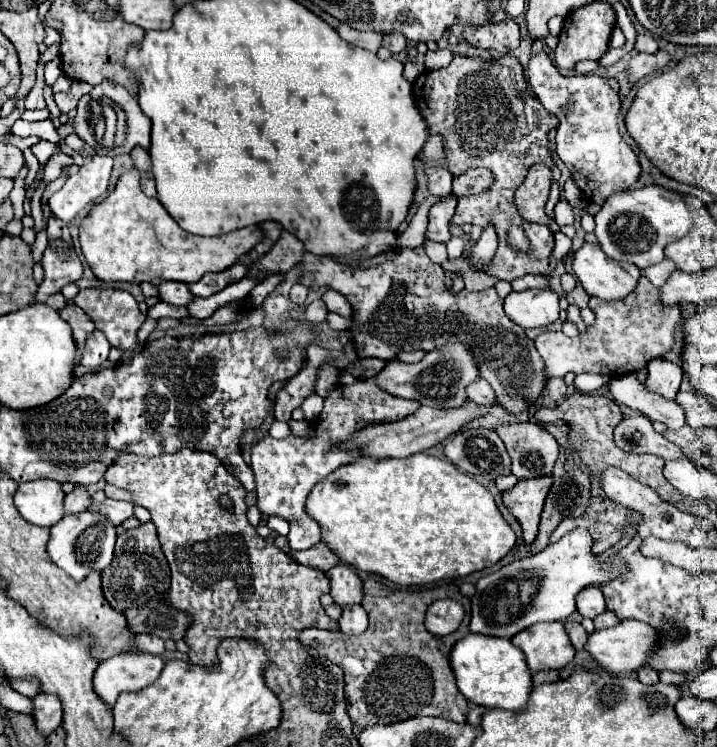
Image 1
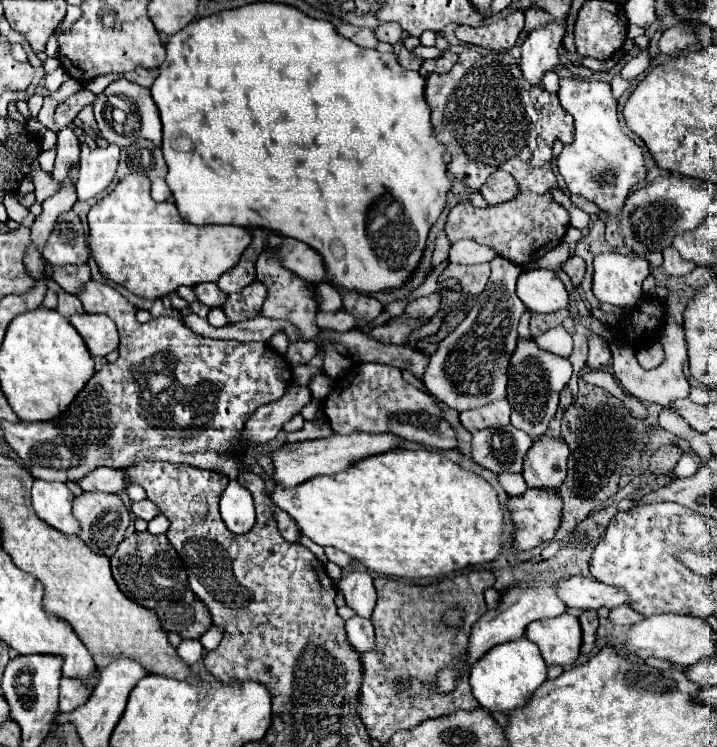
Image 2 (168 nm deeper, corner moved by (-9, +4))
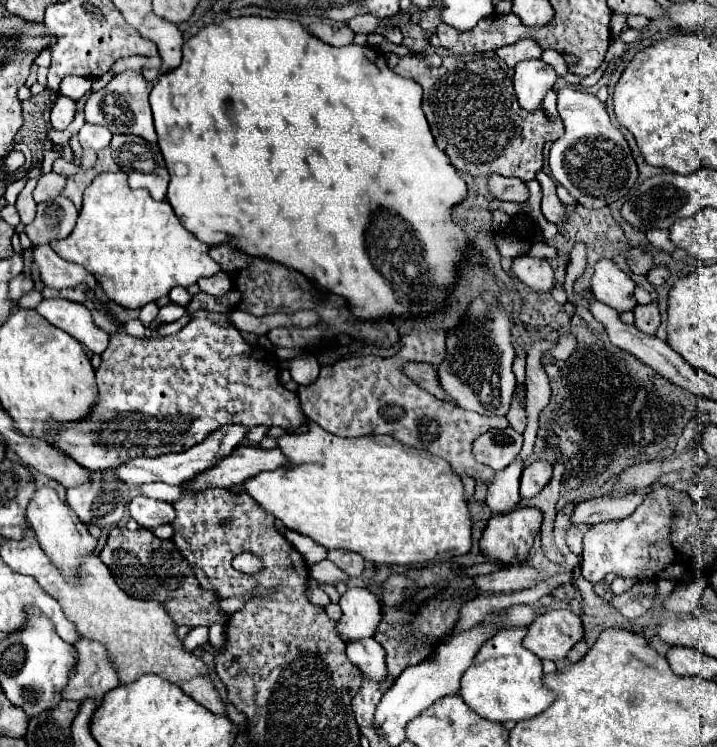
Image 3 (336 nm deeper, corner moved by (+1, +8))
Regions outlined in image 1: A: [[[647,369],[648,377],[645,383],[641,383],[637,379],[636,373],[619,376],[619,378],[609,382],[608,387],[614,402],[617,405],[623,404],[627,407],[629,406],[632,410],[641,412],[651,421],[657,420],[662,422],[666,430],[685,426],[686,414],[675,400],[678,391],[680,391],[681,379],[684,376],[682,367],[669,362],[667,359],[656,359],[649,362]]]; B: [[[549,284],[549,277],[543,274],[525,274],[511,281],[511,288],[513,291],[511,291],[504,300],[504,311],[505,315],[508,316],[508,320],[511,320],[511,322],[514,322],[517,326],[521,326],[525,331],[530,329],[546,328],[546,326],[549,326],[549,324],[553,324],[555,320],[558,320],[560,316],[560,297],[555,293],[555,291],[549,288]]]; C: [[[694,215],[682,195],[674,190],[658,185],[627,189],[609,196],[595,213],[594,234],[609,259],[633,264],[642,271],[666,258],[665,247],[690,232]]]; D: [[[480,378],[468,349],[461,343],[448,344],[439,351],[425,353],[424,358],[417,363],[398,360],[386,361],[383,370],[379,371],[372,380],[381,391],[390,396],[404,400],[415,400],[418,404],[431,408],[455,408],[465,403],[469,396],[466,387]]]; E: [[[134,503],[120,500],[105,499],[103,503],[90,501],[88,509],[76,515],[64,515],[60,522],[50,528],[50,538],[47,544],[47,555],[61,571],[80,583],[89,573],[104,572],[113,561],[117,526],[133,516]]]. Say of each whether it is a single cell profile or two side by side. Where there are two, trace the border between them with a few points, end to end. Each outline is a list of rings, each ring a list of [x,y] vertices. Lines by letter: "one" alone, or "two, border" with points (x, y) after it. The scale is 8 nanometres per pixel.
A: two, border (644, 383), (650, 390), (674, 400)
B: two, border (549, 289), (528, 288), (513, 291)
C: one
D: one
E: two, border (87, 509), (103, 515), (116, 526)

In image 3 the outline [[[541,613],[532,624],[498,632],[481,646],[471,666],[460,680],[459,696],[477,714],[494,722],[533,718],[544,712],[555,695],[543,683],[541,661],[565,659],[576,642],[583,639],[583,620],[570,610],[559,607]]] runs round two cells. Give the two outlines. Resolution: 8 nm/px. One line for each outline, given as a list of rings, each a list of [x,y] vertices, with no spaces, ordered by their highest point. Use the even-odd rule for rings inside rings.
[[[556,609],[544,611],[527,626],[523,646],[540,661],[565,659],[574,644],[583,639],[583,620],[570,610]]]
[[[527,627],[498,632],[481,646],[471,666],[461,676],[459,696],[483,718],[518,723],[541,714],[555,700],[552,691],[544,686],[540,659],[523,646],[526,631]]]

